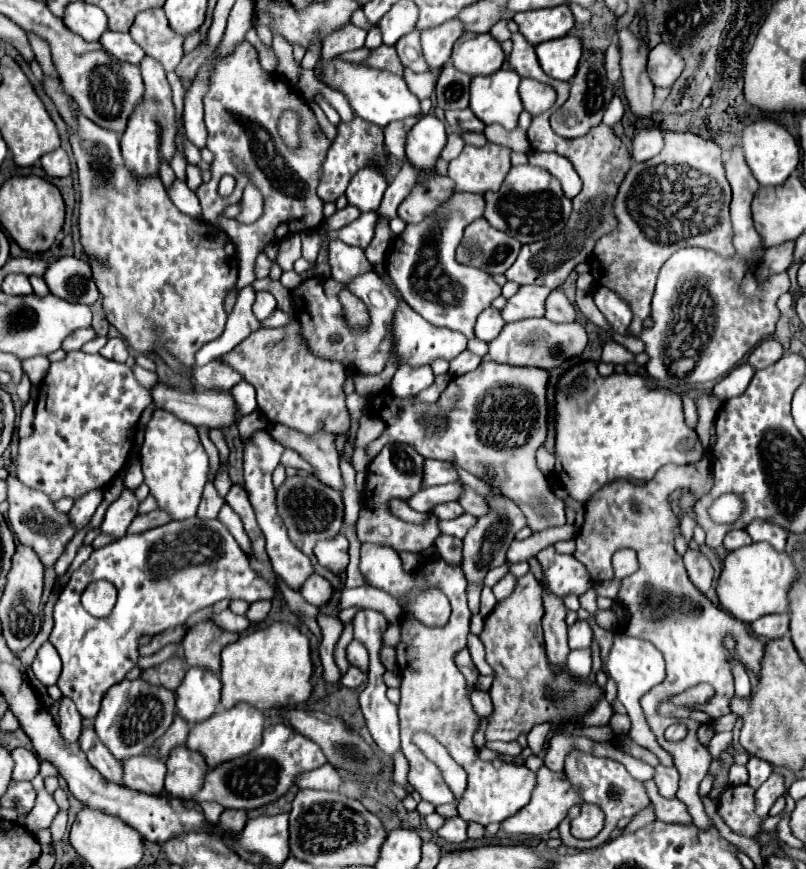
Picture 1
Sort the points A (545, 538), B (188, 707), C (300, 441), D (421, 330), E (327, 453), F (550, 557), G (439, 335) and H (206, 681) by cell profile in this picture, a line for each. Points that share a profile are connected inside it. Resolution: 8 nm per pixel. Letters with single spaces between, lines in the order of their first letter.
A
B H
C E
D G
F

